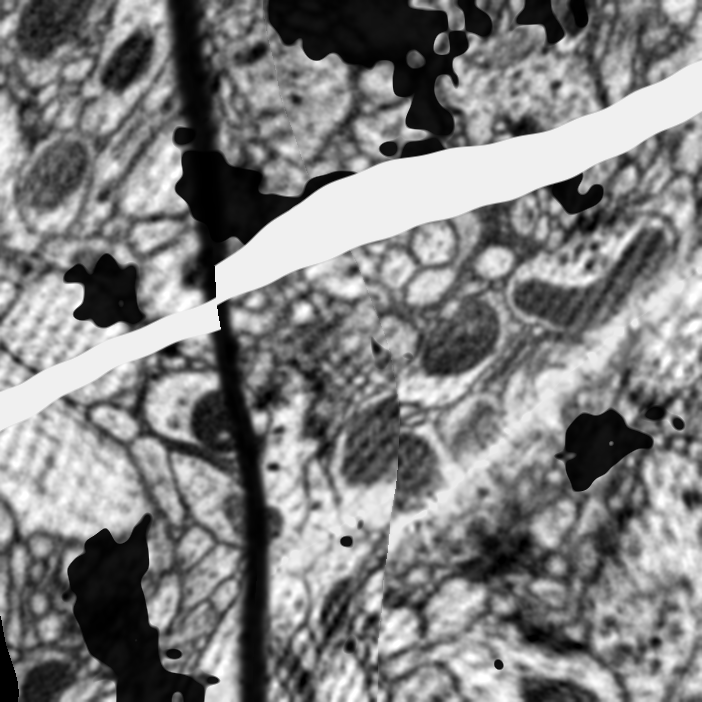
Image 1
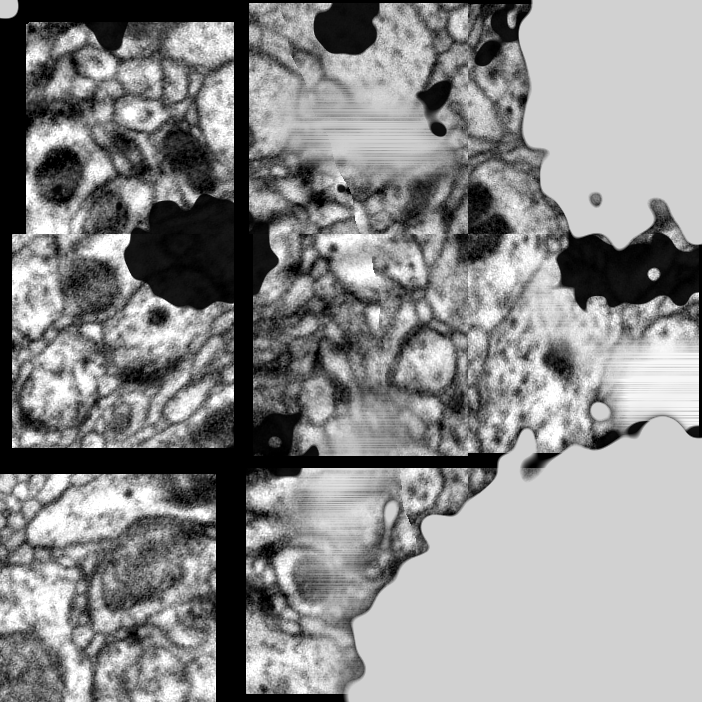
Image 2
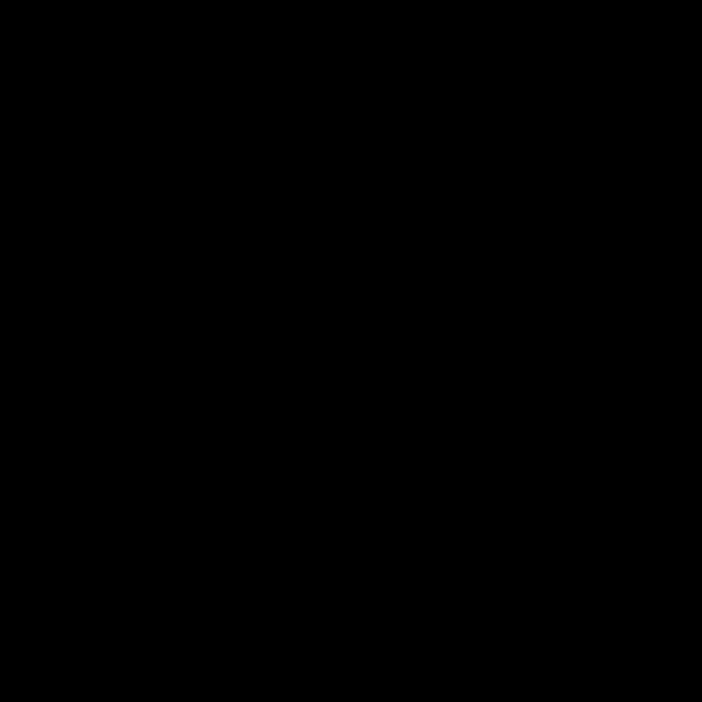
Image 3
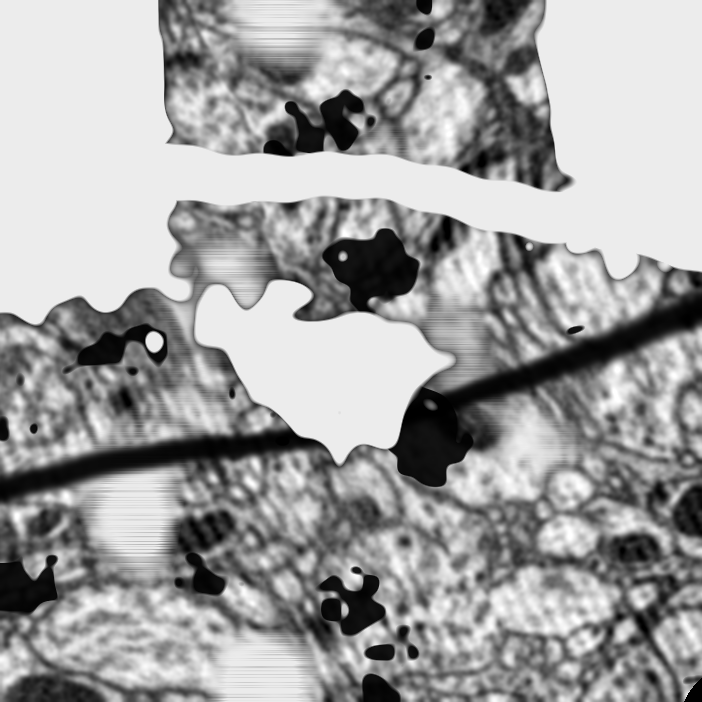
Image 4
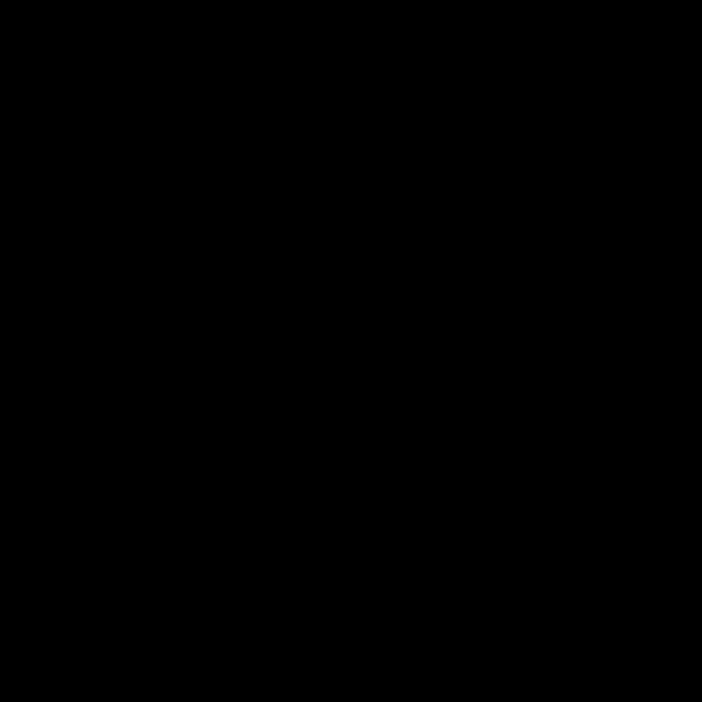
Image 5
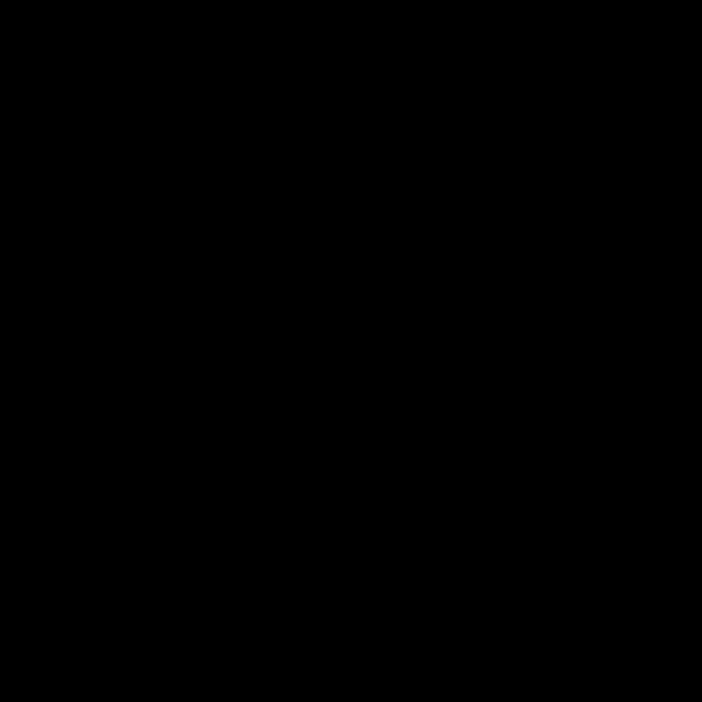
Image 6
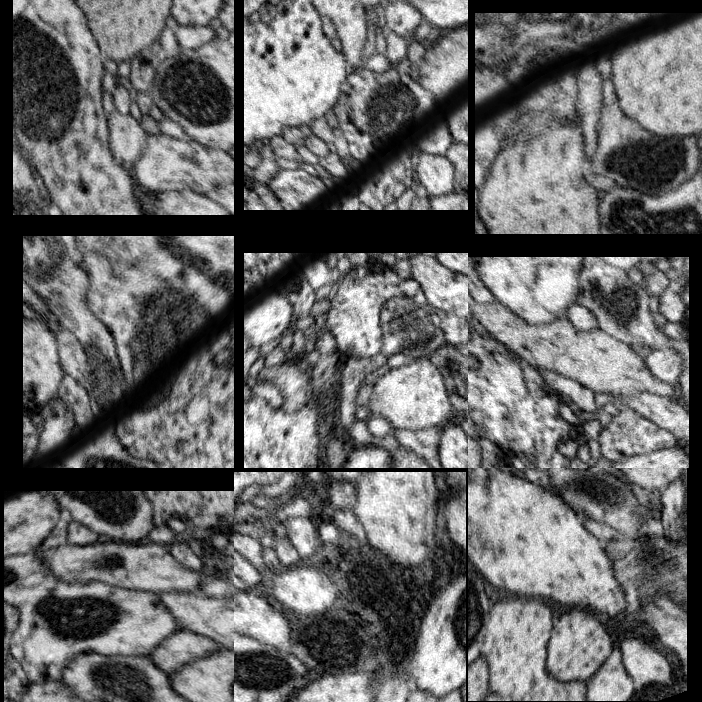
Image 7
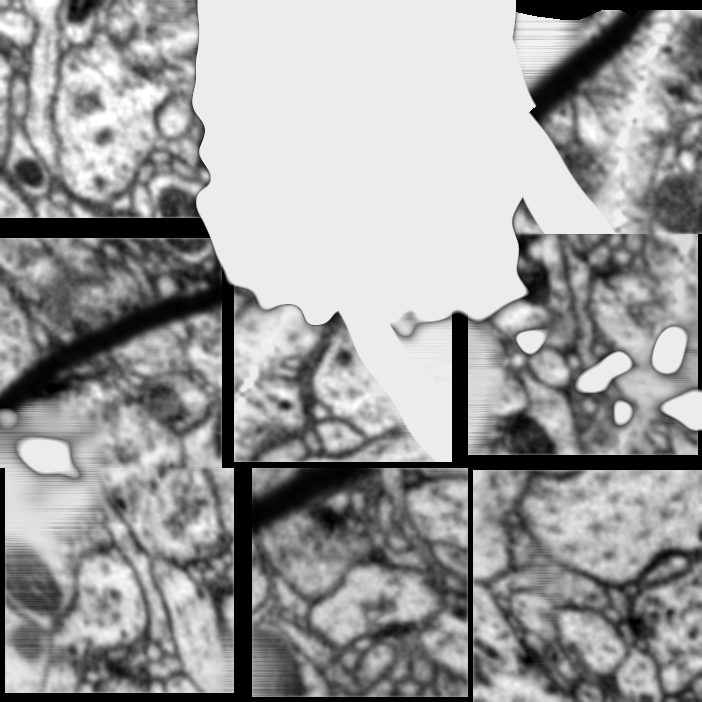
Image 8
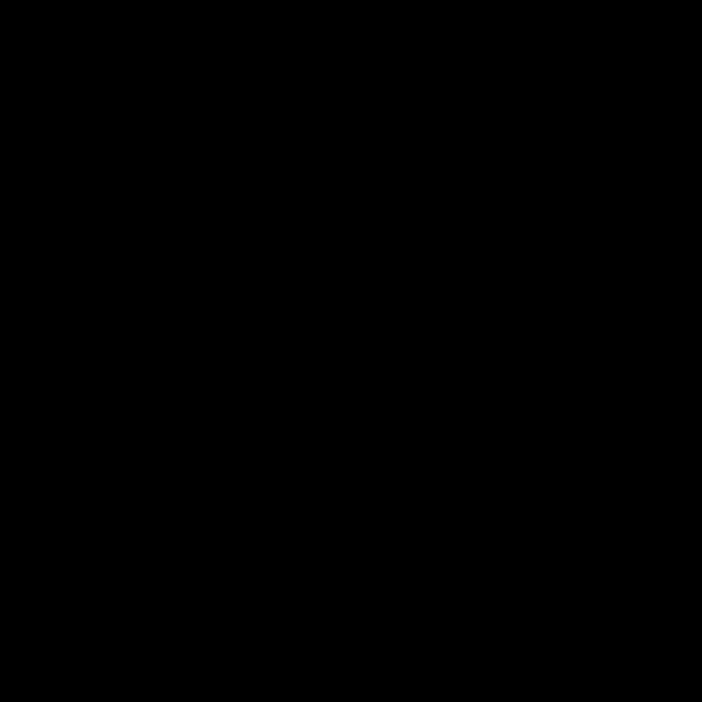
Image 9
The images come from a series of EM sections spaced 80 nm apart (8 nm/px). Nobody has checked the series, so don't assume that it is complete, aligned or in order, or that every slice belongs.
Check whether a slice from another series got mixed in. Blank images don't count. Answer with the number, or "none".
7

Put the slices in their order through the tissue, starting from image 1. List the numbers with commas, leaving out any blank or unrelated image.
1, 8, 4, 2

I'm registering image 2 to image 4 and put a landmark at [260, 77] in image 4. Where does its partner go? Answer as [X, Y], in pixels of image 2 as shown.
[104, 314]

